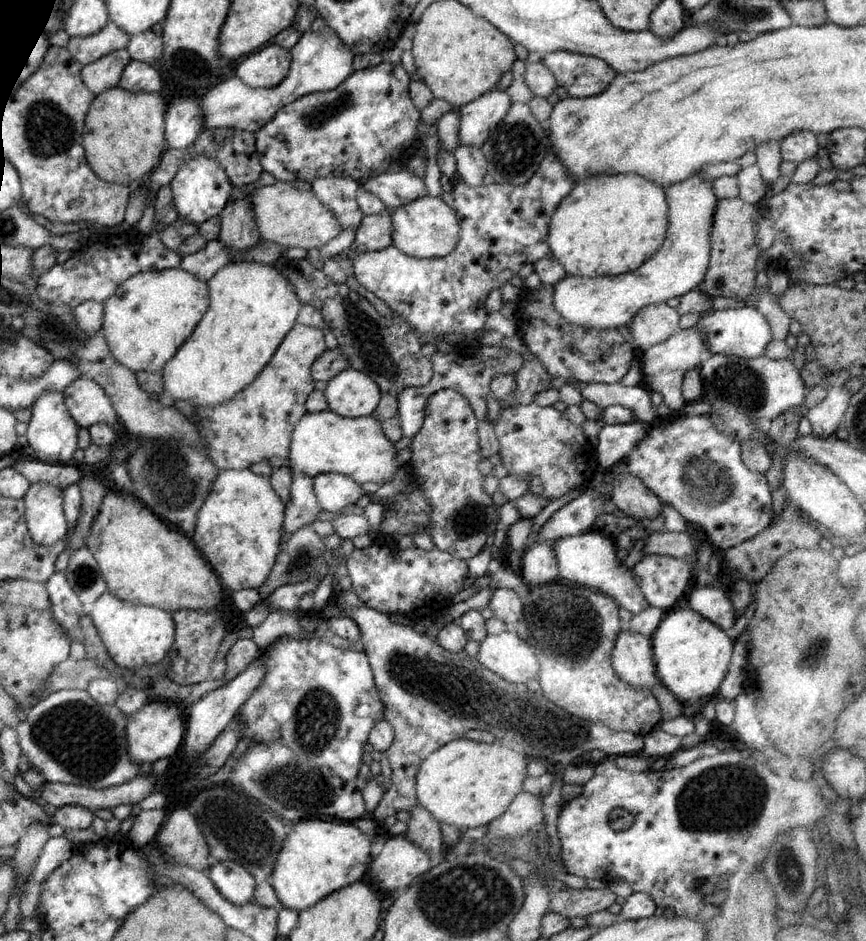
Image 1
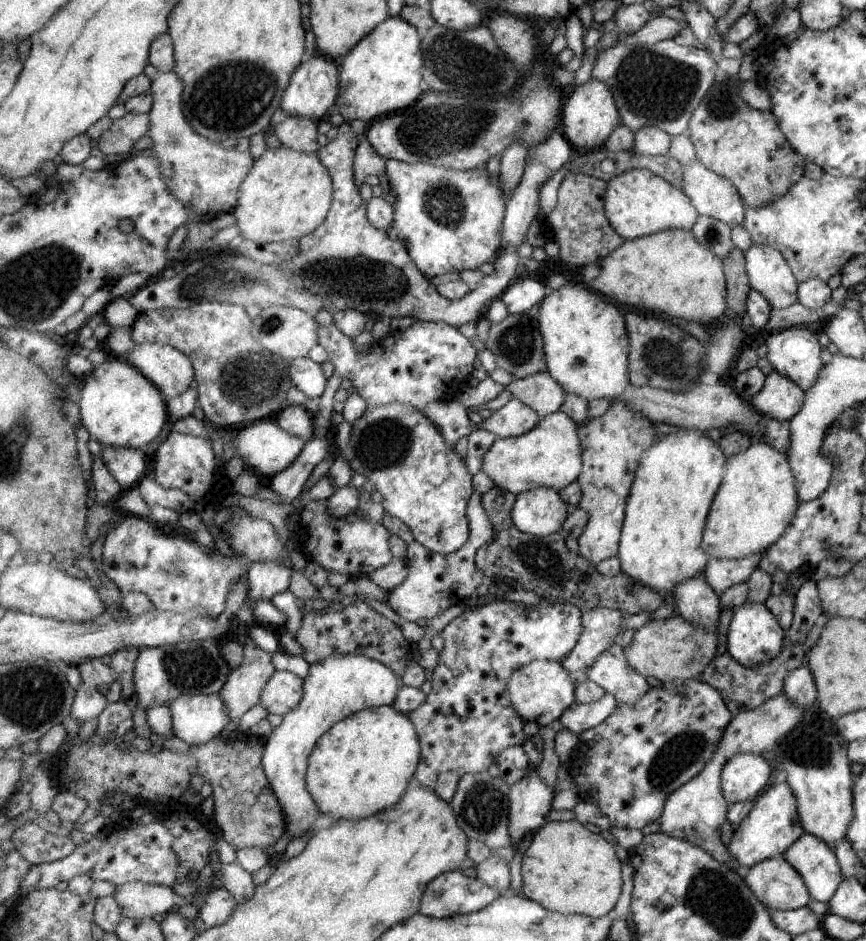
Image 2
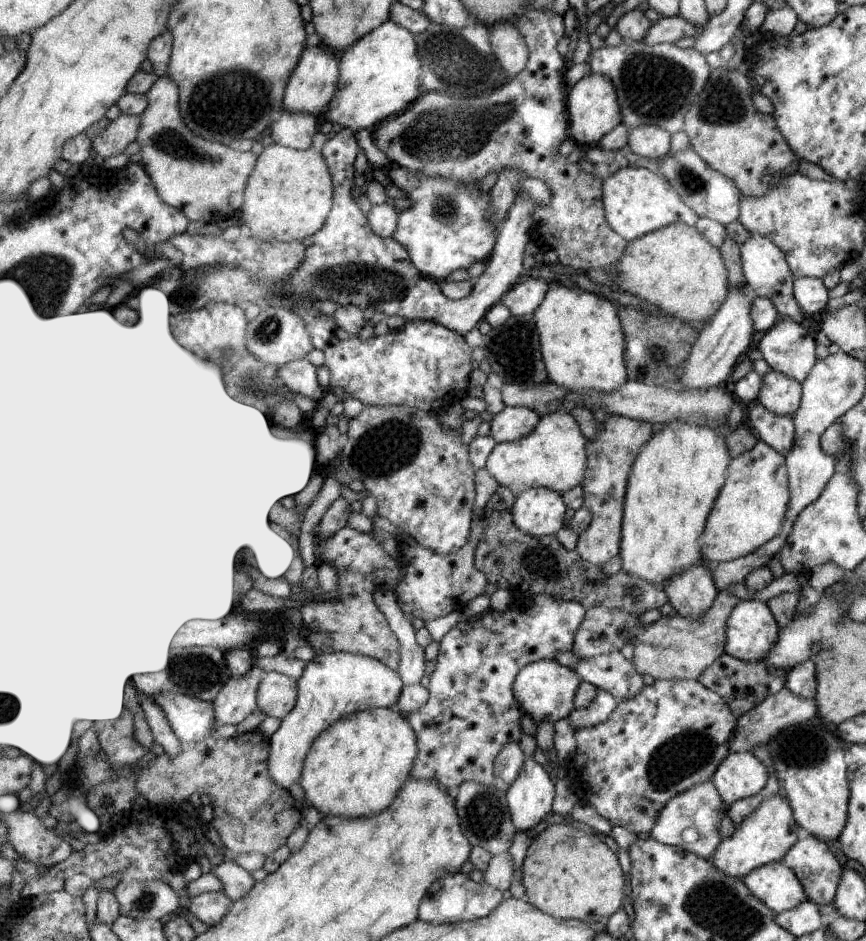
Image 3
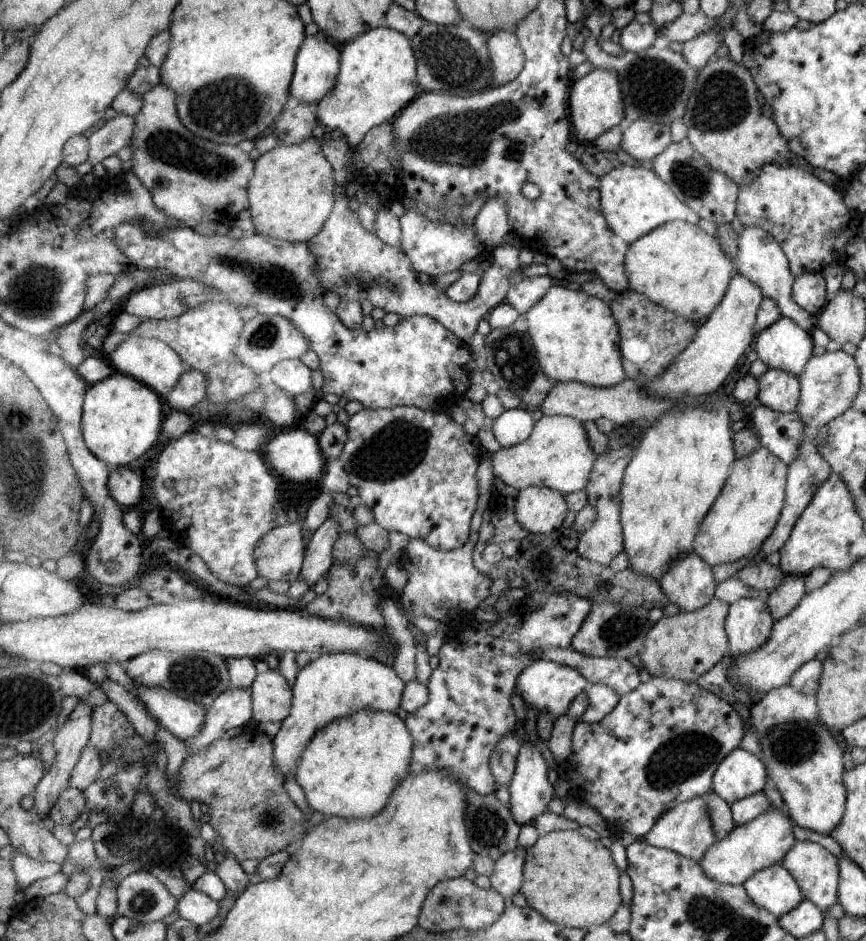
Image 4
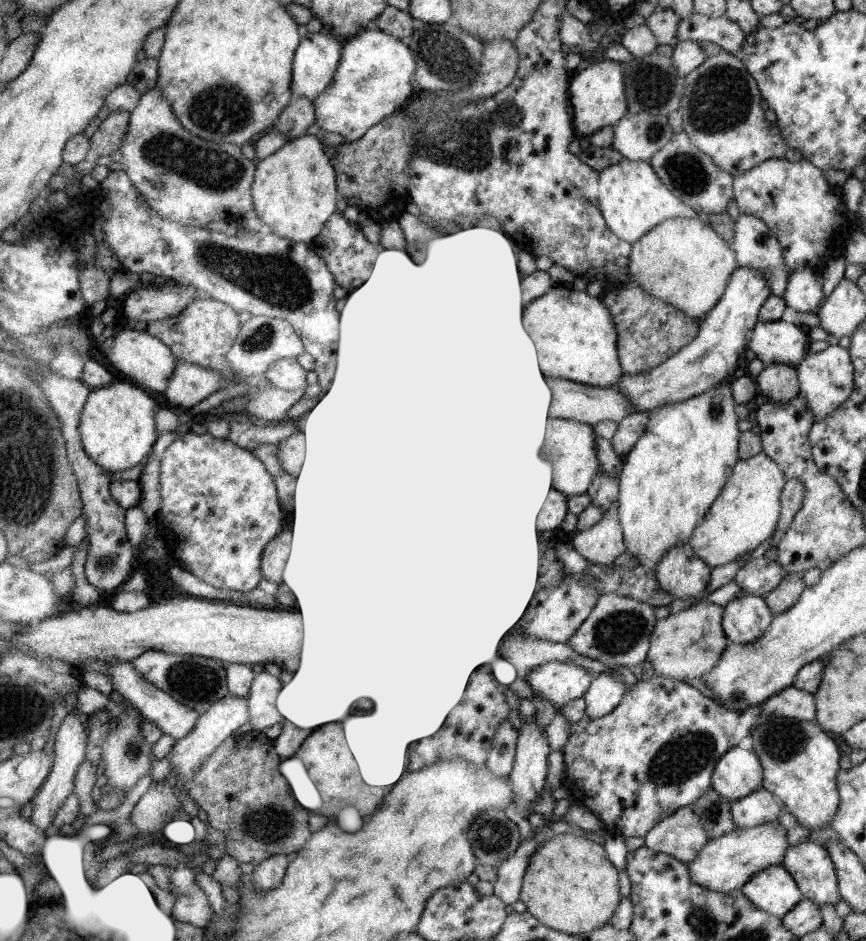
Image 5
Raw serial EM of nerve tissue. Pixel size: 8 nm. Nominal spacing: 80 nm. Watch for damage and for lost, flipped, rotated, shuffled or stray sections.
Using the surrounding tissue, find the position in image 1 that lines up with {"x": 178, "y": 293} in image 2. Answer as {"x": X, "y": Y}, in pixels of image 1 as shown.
{"x": 599, "y": 733}

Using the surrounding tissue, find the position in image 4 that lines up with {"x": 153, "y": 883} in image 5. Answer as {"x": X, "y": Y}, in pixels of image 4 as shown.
{"x": 153, "y": 883}

